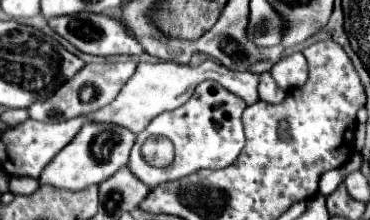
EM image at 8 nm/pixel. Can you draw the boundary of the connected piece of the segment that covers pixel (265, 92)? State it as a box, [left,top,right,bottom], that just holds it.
[257,72,285,104]

